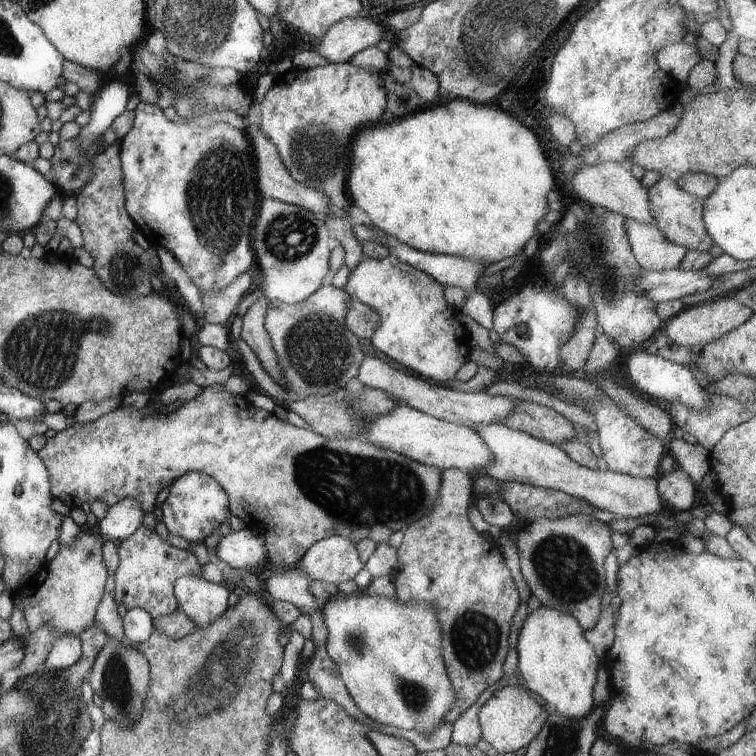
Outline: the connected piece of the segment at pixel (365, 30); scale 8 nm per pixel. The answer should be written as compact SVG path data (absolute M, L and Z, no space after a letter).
M345 18L331 24L315 42L313 50L329 64L345 64L365 48L375 46L385 34L379 20Z

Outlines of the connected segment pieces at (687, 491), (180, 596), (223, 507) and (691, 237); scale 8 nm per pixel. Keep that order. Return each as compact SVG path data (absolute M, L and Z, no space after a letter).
M683 468L671 470L669 474L661 474L657 478L657 492L667 506L673 510L689 512L693 506L693 496L697 492L697 486L691 482L689 474Z
M179 576L173 582L173 596L179 610L195 622L197 628L205 628L211 620L219 620L227 612L227 590L203 580L201 576Z
M187 472L187 476L179 476L179 480L169 486L167 500L161 504L159 510L161 526L167 530L167 534L185 538L187 544L203 544L211 532L217 532L219 524L231 520L227 492L223 490L223 486L219 486L219 482L215 482L215 478L209 478L201 472Z
M671 172L671 174L665 174L661 176L651 188L649 188L649 208L651 208L651 216L655 218L655 226L663 232L663 236L681 246L681 248L687 248L689 252L701 252L701 254L707 254L707 250L713 246L713 240L711 236L707 234L705 230L705 224L703 224L703 206L705 206L705 200L685 192L683 188L679 188L679 184L675 184L675 178L679 178L681 174L677 172Z

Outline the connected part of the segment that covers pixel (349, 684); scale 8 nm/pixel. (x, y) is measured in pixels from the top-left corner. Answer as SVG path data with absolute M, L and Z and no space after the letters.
M351 594L327 600L321 608L323 626L327 630L327 656L335 664L343 686L355 708L371 722L395 726L399 730L417 730L431 734L443 724L443 716L453 708L457 696L447 678L443 660L443 638L435 610L425 602L399 602L385 596Z

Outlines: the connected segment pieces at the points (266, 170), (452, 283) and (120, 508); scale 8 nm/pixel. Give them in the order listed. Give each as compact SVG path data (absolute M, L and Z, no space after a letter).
M247 124L247 136L251 136L251 140L255 140L255 166L259 168L259 192L261 196L265 198L273 198L273 200L279 200L283 204L291 204L291 206L297 206L301 210L307 210L311 214L325 214L329 216L331 214L331 208L329 208L329 200L327 200L327 194L325 192L319 192L319 190L313 190L313 188L307 188L299 182L295 182L287 170L283 168L283 162L275 150L275 146L263 138L261 130L257 126L249 126Z
M357 224L357 226L353 226L353 234L355 234L355 238L357 238L359 244L363 244L363 242L369 240L369 242L377 242L377 244L385 246L385 248L389 250L389 256L395 256L399 262L403 262L403 264L407 264L407 266L413 266L413 268L417 268L417 270L421 270L421 272L425 272L427 276L435 278L441 286L461 288L463 292L467 292L467 294L465 294L467 298L465 298L465 302L463 302L463 306L461 306L461 310L459 310L461 316L475 320L479 326L483 326L483 328L489 332L489 336L491 336L491 332L495 332L495 330L493 330L493 306L491 306L491 298L489 298L487 294L483 294L483 292L475 292L477 278L479 278L481 272L487 268L485 264L481 264L481 262L477 262L477 260L457 258L457 256L443 256L443 254L425 254L425 252L419 252L419 250L413 250L413 248L409 248L409 246L397 242L397 240L391 238L391 236L385 236L383 232L379 232L379 230L371 228L371 226L361 226L361 224Z
M131 498L119 500L119 504L107 508L105 518L97 522L95 530L103 540L111 540L119 544L123 538L131 536L139 526L143 526L143 516L145 514L139 508L139 502Z

